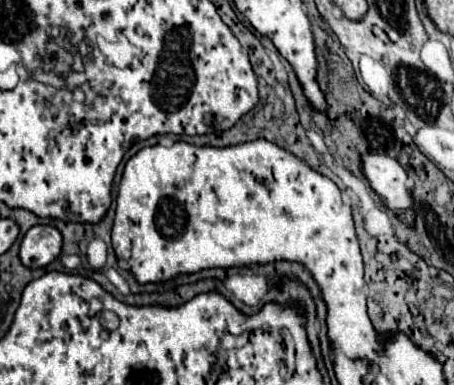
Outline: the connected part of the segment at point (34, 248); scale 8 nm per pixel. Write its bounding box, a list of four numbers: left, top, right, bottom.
[19,226,61,270]

